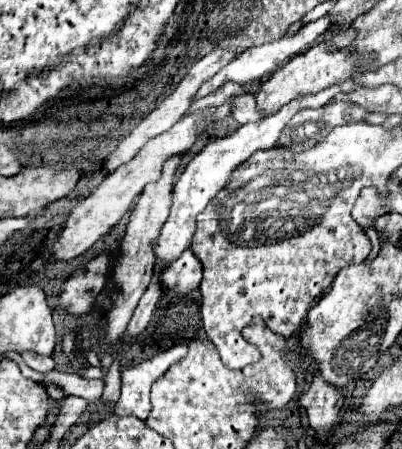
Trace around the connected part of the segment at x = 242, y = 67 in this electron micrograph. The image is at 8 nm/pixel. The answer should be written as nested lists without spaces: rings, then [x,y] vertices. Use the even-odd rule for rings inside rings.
[[[323,16],[323,18],[319,18],[319,20],[315,20],[315,22],[305,24],[305,26],[303,26],[297,34],[293,34],[293,36],[285,36],[285,38],[281,38],[281,40],[275,40],[275,42],[269,42],[269,44],[263,44],[263,46],[255,46],[255,48],[243,50],[241,54],[237,54],[237,58],[233,58],[233,62],[229,62],[229,64],[227,64],[225,68],[221,68],[213,78],[209,78],[209,80],[205,80],[205,82],[201,84],[201,90],[197,92],[197,98],[203,98],[203,96],[209,96],[209,94],[217,92],[217,88],[221,88],[225,82],[245,84],[245,82],[261,80],[261,78],[269,76],[269,74],[273,74],[273,70],[277,70],[277,66],[281,66],[281,64],[285,64],[289,58],[301,54],[301,50],[307,50],[309,46],[313,46],[313,44],[319,40],[319,36],[323,36],[325,30],[329,28],[327,24],[329,24],[329,20]]]

